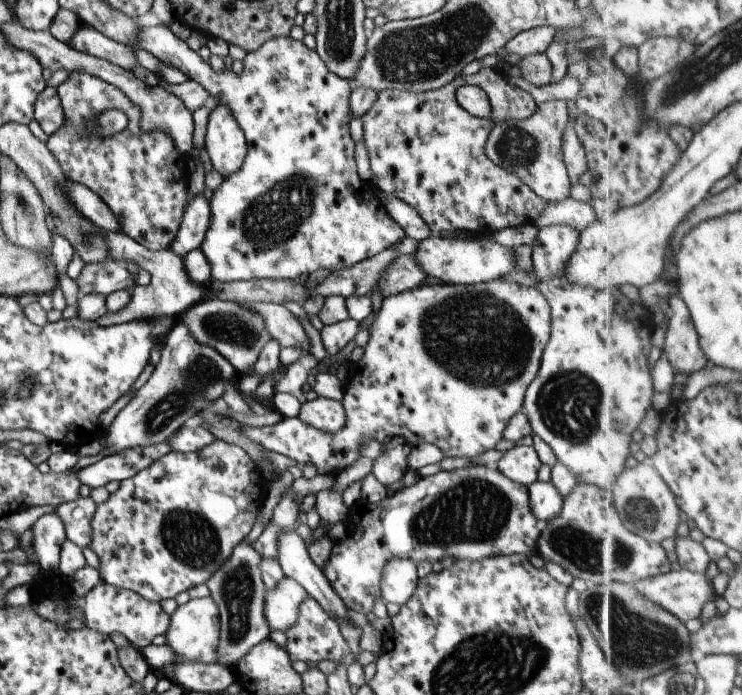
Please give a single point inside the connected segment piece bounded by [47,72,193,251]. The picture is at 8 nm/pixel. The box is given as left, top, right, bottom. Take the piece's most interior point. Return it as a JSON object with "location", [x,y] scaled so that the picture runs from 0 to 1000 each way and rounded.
{"location":[191,255]}

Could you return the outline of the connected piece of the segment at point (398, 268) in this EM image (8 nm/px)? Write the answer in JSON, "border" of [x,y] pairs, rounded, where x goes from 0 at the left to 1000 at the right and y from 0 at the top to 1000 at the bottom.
{"border":[[[539,367],[526,383],[518,386],[518,394],[504,412],[504,419],[511,419],[516,427],[531,426],[566,412],[573,403],[574,394],[558,367]]]}

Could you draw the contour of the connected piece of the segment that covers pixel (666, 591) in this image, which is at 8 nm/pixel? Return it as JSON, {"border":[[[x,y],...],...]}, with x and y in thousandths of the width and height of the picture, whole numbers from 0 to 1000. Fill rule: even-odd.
{"border":[[[925,817],[887,827],[881,832],[863,835],[856,842],[861,847],[863,855],[867,855],[873,863],[879,863],[881,869],[899,875],[900,881],[915,886],[922,895],[937,889],[946,891],[949,872],[957,863],[962,863],[962,858],[965,858],[962,837],[951,826]]]}

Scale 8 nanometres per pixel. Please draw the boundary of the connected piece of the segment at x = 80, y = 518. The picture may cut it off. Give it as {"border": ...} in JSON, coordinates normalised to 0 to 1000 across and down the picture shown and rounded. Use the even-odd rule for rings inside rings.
{"border":[[[108,715],[100,722],[78,727],[73,734],[86,751],[89,771],[109,790],[124,783],[124,744],[129,737],[129,724],[121,715]]]}

